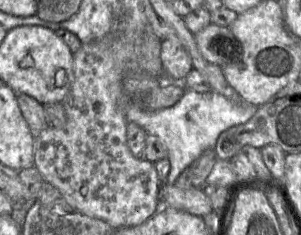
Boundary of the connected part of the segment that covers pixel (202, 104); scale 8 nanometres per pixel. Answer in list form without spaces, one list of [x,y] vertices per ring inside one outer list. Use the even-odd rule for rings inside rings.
[[[185,90],[181,99],[169,108],[147,109],[143,101],[129,103],[126,119],[142,127],[147,134],[158,137],[166,146],[170,171],[166,183],[174,184],[182,171],[197,160],[205,151],[214,149],[218,136],[232,126],[247,122],[258,107],[243,101],[234,101],[215,92],[197,93]]]

